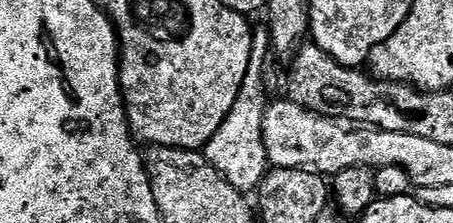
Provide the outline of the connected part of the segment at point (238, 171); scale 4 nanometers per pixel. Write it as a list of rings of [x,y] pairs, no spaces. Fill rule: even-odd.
[[[268,26],[253,27],[253,44],[251,45],[251,61],[247,65],[247,77],[243,77],[243,85],[239,89],[239,97],[235,97],[235,105],[231,105],[231,113],[219,125],[219,133],[211,137],[209,144],[203,149],[205,160],[235,189],[246,193],[256,192],[265,180],[266,171],[271,164],[267,157],[267,149],[263,141],[263,117],[267,106],[265,99],[265,58],[271,55]]]

